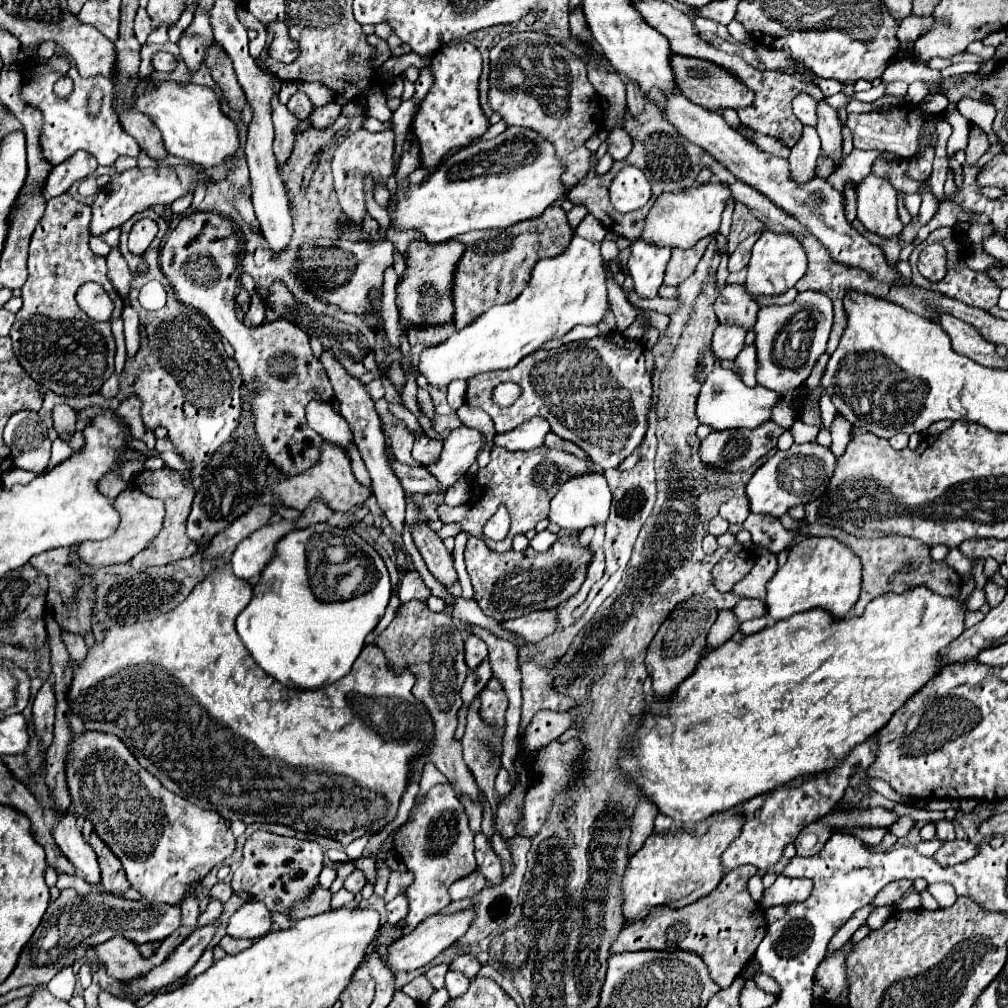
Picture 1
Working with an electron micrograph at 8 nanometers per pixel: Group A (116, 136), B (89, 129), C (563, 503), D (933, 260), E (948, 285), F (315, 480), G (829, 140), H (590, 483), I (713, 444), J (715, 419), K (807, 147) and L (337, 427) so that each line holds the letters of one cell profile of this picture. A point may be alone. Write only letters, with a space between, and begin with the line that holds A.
A B
C H
D
E
F
G
I
J
K
L

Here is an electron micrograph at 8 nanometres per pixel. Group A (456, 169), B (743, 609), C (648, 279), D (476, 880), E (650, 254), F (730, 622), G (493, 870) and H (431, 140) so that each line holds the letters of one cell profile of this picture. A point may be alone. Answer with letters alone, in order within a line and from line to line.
A
B
C E
D
F
G
H

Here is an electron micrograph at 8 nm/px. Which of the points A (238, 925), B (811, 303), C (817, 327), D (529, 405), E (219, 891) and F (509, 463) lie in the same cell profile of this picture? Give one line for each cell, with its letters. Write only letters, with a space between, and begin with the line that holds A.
A
B C
D
E
F

